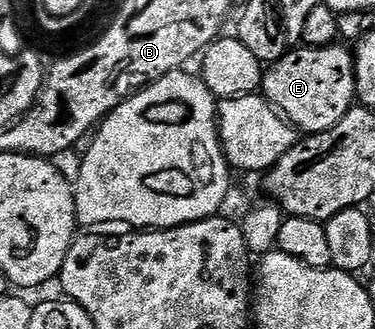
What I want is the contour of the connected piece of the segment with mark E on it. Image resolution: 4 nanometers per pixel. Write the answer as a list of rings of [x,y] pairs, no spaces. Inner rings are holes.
[[[342,44],[303,45],[301,48],[287,49],[283,57],[263,73],[261,93],[303,135],[328,132],[328,128],[346,119],[349,110],[355,109],[357,80],[354,55]]]

